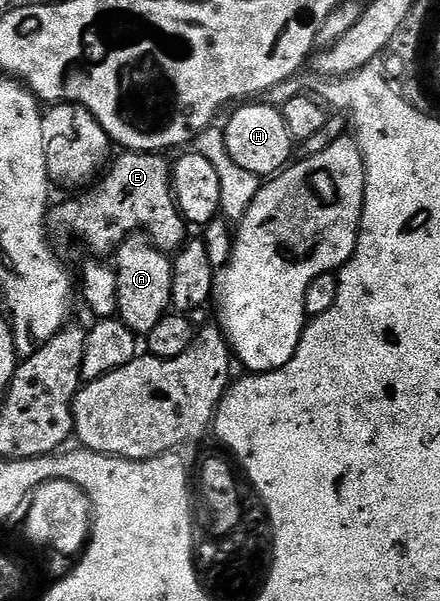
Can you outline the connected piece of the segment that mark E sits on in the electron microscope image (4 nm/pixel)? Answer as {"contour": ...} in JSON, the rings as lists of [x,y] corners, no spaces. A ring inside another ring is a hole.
{"contour":[[[123,151],[118,155],[120,157],[116,156],[110,162],[106,172],[90,188],[79,193],[80,197],[63,201],[48,212],[48,226],[52,230],[72,233],[77,240],[84,241],[95,255],[114,254],[125,238],[140,231],[150,237],[162,253],[174,254],[188,240],[189,226],[171,190],[172,162],[158,153]]]}

